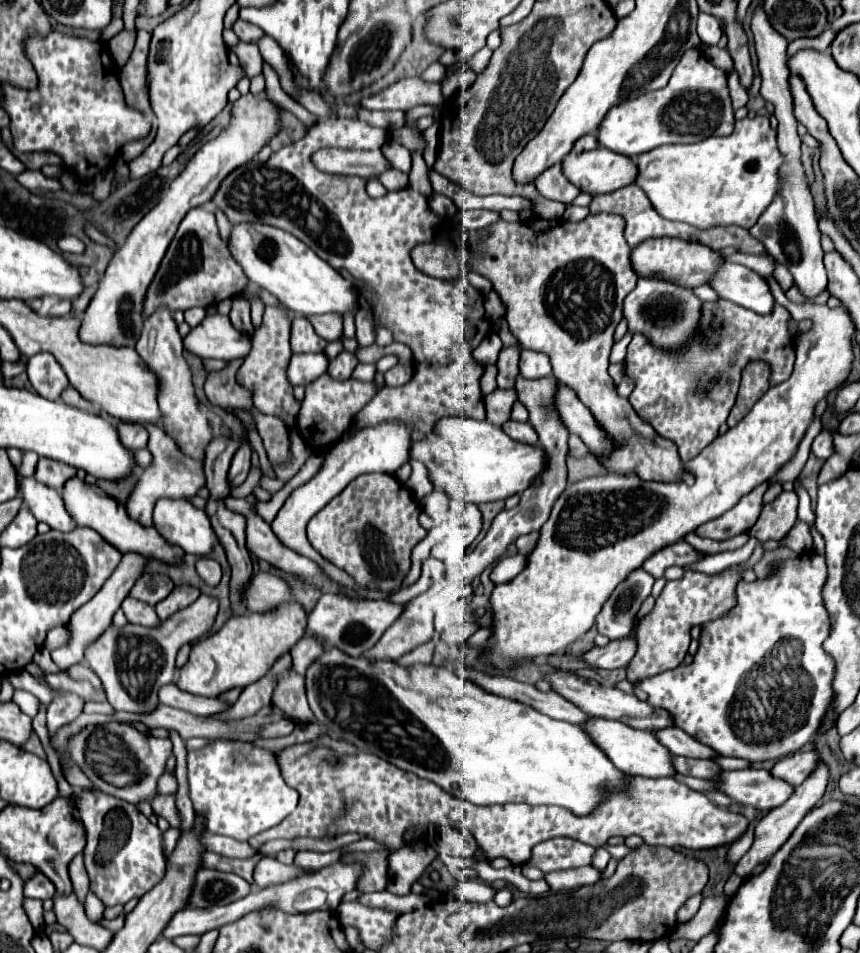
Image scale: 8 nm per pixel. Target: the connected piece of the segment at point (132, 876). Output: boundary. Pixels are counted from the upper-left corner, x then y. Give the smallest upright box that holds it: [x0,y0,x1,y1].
[77,790,167,904]

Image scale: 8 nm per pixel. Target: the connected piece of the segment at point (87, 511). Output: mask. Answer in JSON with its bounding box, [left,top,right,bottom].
[63,476,183,564]

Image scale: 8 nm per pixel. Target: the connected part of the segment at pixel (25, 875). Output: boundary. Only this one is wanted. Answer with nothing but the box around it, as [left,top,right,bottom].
[5,858,39,882]

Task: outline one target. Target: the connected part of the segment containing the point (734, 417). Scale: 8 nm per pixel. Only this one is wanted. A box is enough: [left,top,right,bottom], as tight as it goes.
[727,362,771,426]

